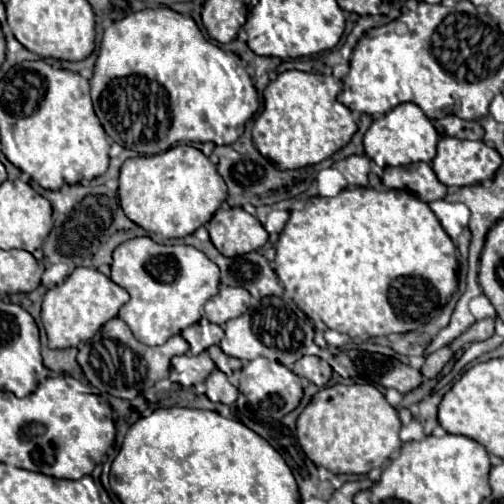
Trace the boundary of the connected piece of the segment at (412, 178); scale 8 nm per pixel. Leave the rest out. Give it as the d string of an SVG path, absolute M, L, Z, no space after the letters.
M427 163L387 167L381 179L387 189L409 189L409 193L417 195L425 203L443 199L447 195L447 187L437 179L435 171Z

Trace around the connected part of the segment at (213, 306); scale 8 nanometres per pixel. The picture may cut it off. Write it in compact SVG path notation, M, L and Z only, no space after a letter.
M221 287L215 297L205 305L207 319L217 325L225 325L229 319L241 317L251 303L251 295L243 287Z

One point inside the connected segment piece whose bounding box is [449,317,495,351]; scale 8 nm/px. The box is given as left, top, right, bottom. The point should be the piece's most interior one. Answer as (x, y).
(483, 329)

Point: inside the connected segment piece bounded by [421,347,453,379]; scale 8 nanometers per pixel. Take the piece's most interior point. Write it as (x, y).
(436, 361)

